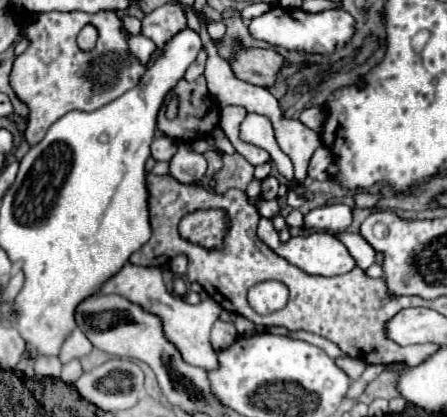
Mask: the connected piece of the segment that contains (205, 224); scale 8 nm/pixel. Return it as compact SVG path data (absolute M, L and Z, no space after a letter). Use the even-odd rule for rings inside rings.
M195 211L181 219L179 233L203 247L219 247L225 237L225 213L223 211Z

